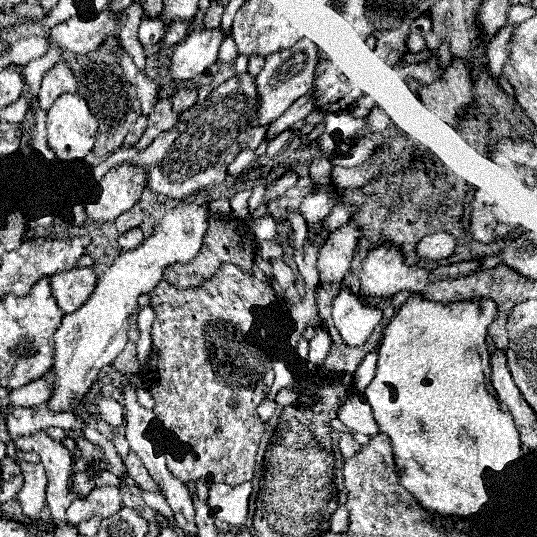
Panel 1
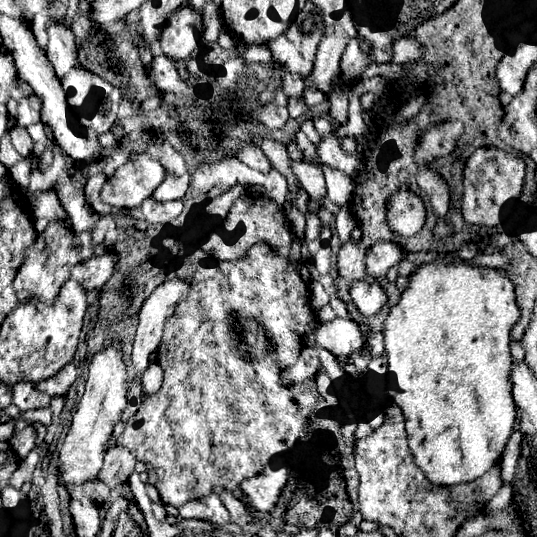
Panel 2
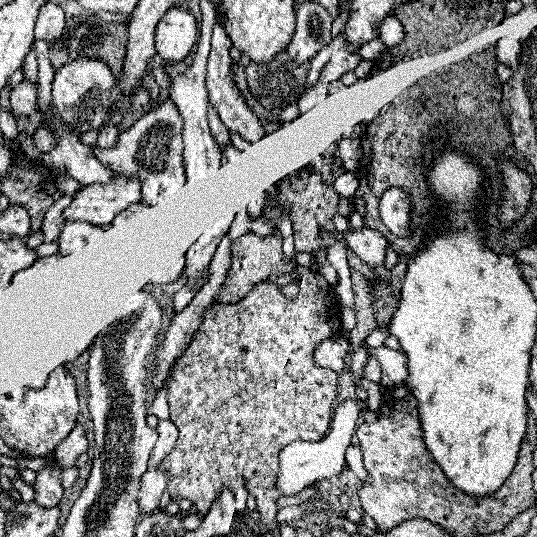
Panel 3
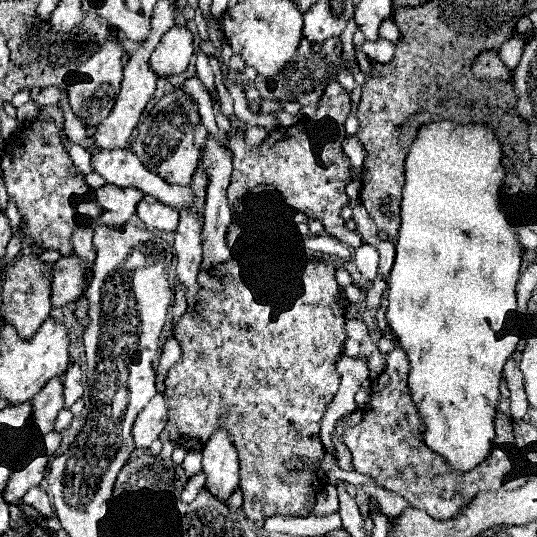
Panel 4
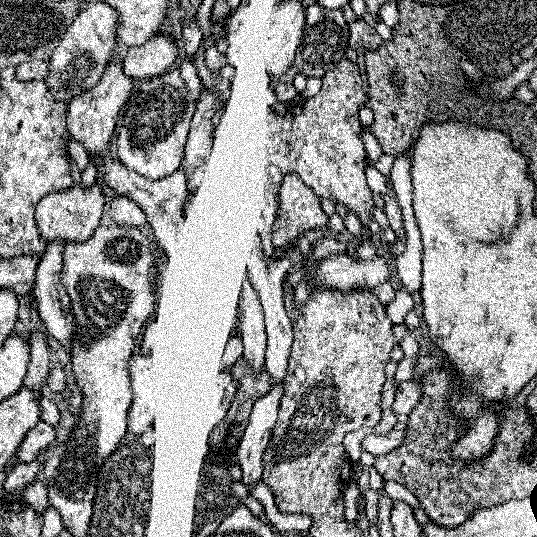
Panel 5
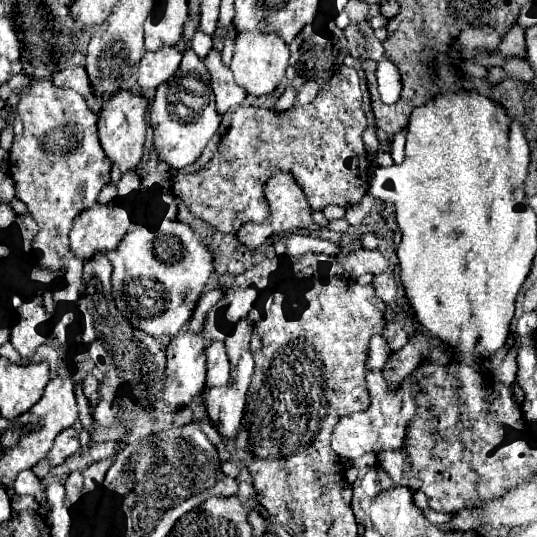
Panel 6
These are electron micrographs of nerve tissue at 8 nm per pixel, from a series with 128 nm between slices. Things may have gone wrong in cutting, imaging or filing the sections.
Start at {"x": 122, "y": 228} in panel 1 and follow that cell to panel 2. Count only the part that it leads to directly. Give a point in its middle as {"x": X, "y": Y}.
{"x": 156, "y": 145}

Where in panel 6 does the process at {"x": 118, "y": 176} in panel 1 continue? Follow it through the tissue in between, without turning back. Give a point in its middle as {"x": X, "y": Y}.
{"x": 101, "y": 228}

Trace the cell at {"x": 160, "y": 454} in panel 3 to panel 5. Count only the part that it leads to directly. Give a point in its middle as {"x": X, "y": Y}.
{"x": 234, "y": 349}

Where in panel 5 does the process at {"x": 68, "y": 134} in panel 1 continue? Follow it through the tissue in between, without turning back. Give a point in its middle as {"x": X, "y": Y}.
{"x": 78, "y": 63}

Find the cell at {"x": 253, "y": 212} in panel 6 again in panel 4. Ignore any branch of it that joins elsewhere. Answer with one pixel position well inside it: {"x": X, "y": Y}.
{"x": 307, "y": 163}

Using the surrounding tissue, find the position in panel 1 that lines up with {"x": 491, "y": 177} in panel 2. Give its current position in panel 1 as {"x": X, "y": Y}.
{"x": 517, "y": 171}

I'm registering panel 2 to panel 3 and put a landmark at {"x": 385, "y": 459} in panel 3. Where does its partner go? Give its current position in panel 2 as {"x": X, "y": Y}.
{"x": 382, "y": 459}

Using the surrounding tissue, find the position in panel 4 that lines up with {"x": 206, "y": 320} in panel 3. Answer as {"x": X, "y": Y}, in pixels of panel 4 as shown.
{"x": 202, "y": 280}

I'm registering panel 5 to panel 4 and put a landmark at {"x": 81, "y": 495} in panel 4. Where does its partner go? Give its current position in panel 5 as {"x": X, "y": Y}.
{"x": 69, "y": 486}

